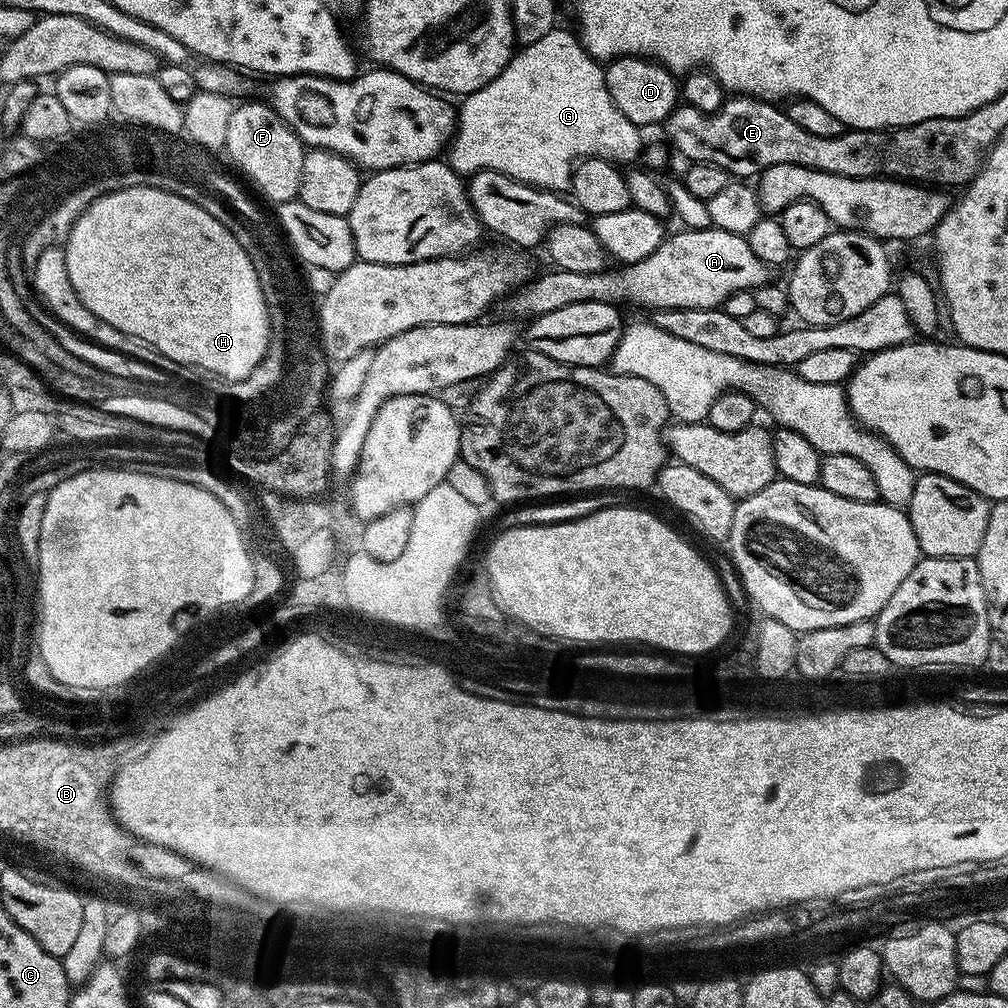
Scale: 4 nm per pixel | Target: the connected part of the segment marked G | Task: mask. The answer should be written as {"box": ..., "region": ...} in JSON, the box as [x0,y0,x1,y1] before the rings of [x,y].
{"box":[446,26,642,193],"region":[[[557,26],[538,41],[519,49],[493,82],[461,101],[456,130],[446,154],[449,167],[462,176],[490,169],[536,188],[563,193],[571,187],[572,170],[581,159],[632,164],[641,157],[642,130],[623,117],[614,104],[606,88],[603,65],[585,51],[573,31],[562,28]]]}

